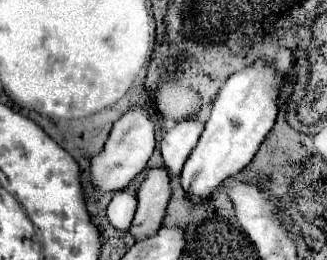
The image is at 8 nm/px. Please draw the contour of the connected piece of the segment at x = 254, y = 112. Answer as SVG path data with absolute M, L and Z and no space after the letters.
M259 60L253 66L229 76L219 88L201 138L181 170L181 188L191 202L209 200L227 178L239 174L251 162L263 138L275 124L277 96L283 80L285 74L265 66L265 62Z

